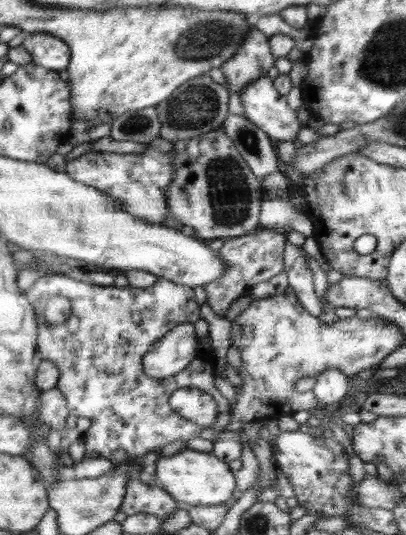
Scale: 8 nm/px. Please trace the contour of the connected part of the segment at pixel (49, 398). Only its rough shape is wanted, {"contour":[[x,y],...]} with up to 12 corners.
{"contour":[[57,386],[41,391],[38,414],[42,423],[66,430],[69,412]]}

